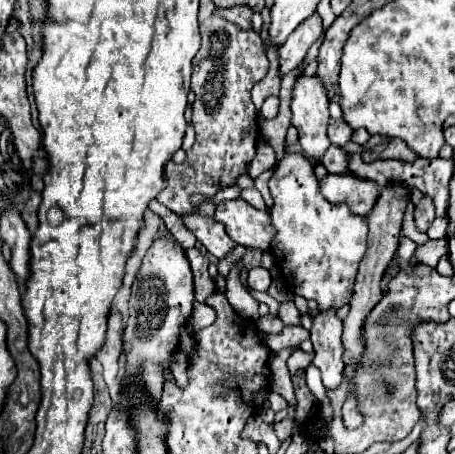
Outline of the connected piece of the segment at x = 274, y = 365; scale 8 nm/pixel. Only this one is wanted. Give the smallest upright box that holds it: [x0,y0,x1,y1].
[270,348,296,408]

